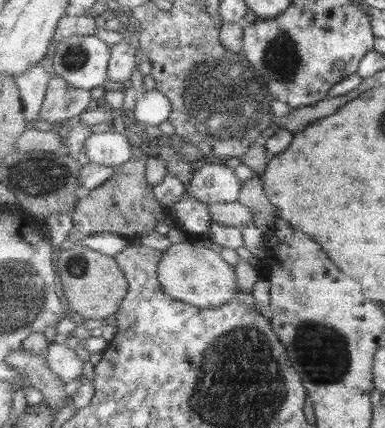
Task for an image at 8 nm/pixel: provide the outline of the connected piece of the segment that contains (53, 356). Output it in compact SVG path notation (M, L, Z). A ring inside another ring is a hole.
M51 342L45 356L49 362L49 367L64 382L70 382L70 380L76 380L76 378L82 376L84 361L80 360L80 356L66 343L57 344Z

